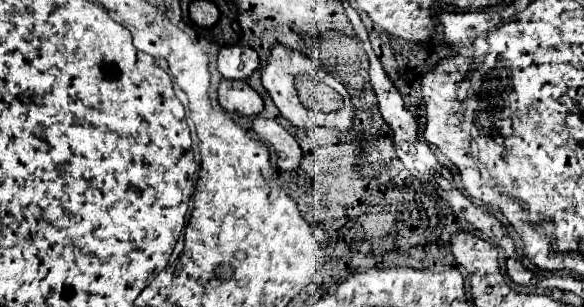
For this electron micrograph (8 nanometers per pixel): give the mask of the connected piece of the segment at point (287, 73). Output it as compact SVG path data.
M276 44L272 48L272 54L270 54L270 62L268 66L262 70L262 86L270 92L276 108L280 110L280 114L292 122L294 126L304 126L304 128L316 128L316 126L324 126L324 128L334 128L334 130L350 130L352 128L352 122L354 122L354 114L356 114L356 108L352 104L352 98L350 94L344 90L344 108L338 110L338 112L330 112L330 114L324 114L324 112L314 112L314 110L308 110L302 106L300 98L298 98L298 92L296 92L296 86L294 86L294 78L296 78L296 72L308 72L308 74L314 74L314 78L318 78L320 82L332 86L334 90L344 90L344 86L334 78L330 76L328 72L324 72L322 68L318 68L308 56L296 52L296 50L290 50L282 44Z

